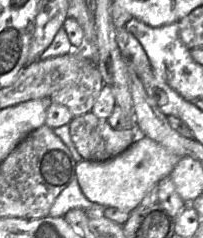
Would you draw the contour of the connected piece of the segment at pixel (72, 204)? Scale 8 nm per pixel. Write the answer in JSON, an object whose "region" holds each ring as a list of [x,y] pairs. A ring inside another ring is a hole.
{"region":[[[74,177],[55,199],[49,216],[64,217],[71,209],[84,210],[89,217],[102,217],[106,207],[90,201],[83,194],[77,178]]]}

